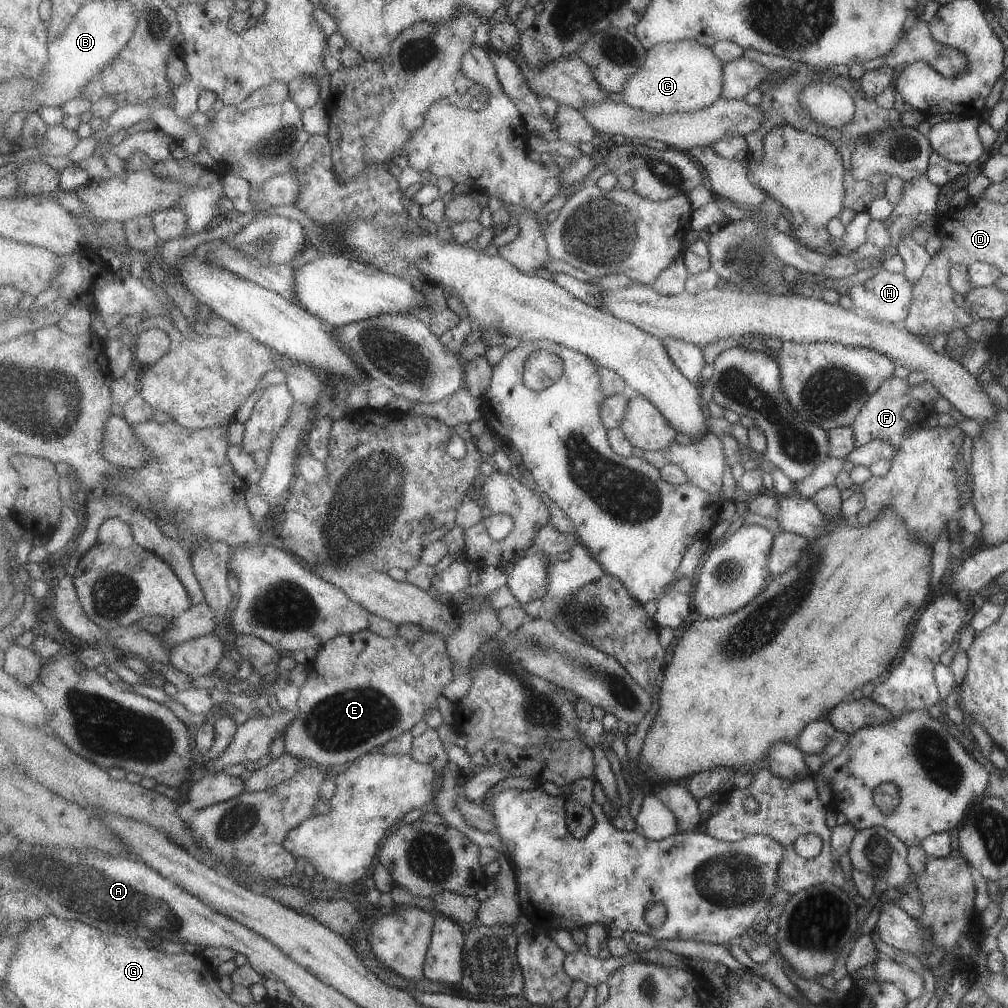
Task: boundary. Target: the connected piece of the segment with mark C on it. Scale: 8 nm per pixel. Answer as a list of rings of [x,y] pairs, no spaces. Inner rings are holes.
[[[696,40],[659,44],[648,50],[645,64],[629,78],[621,93],[625,103],[653,114],[697,112],[724,94],[725,65],[711,47]]]

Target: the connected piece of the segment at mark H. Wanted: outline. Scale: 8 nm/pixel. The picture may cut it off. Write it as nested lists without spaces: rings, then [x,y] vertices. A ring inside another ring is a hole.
[[[879,268],[871,278],[861,284],[853,284],[846,294],[850,296],[852,304],[865,312],[870,319],[900,325],[910,305],[912,284],[902,272],[892,273]]]

